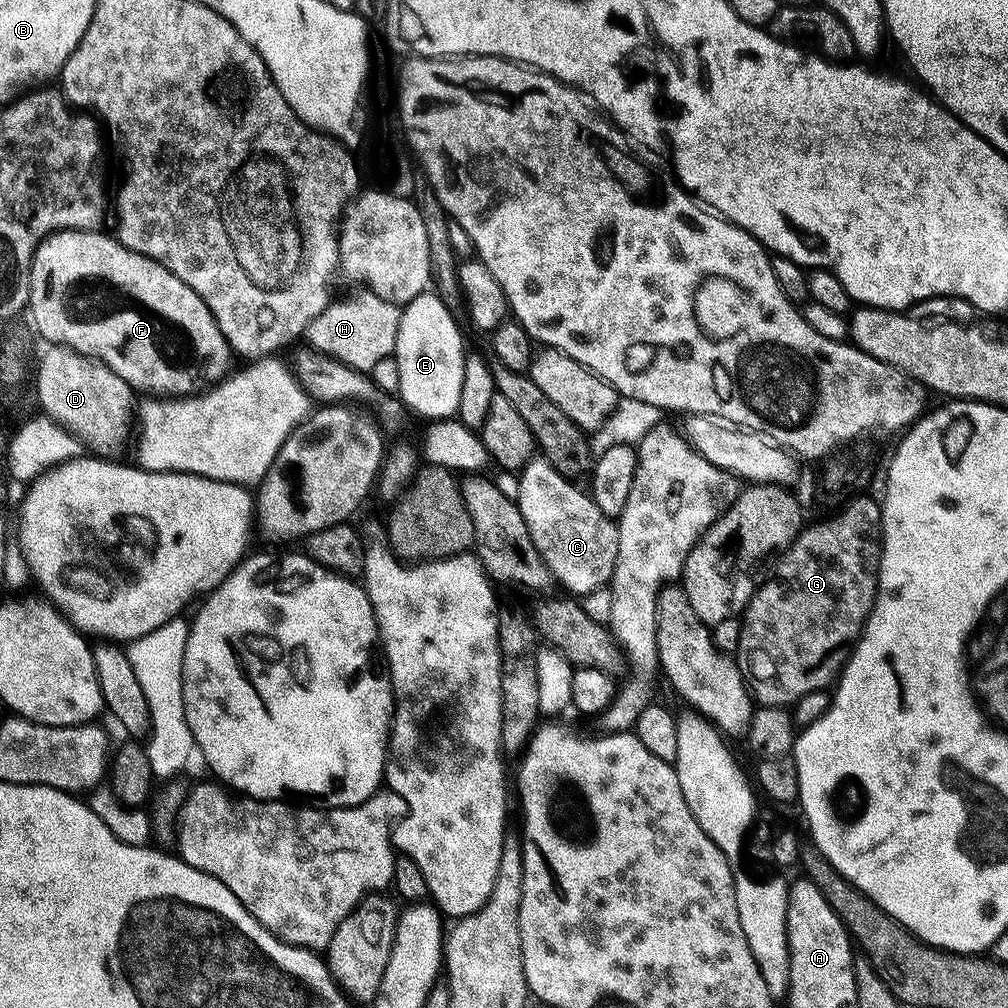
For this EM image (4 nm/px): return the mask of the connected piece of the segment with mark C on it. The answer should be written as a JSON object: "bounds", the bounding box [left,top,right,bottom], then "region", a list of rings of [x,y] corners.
{"bounds":[516,458,620,598],"region":[[[534,458],[519,473],[520,490],[516,497],[523,520],[530,530],[535,548],[542,554],[557,581],[578,598],[585,598],[597,591],[607,589],[616,573],[616,563],[620,553],[620,529],[617,521],[602,514],[600,508],[589,494],[576,489],[573,481],[564,477],[555,466],[545,458]]]}

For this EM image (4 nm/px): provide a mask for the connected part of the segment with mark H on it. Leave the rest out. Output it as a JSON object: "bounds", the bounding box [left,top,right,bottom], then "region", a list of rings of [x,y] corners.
{"bounds":[303,289,403,374],"region":[[[368,289],[357,292],[360,293],[344,302],[335,301],[318,318],[314,318],[304,332],[303,339],[313,351],[338,360],[356,372],[370,374],[378,363],[395,355],[403,309],[379,298]]]}

